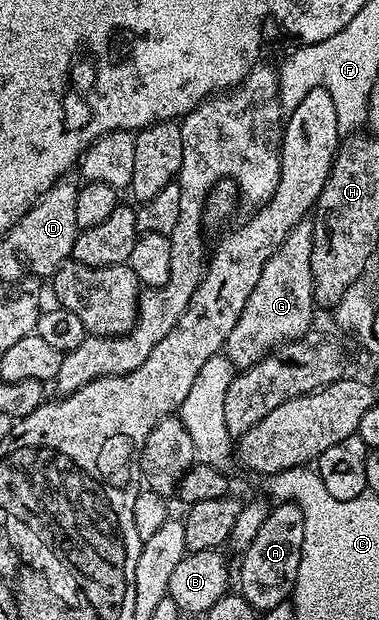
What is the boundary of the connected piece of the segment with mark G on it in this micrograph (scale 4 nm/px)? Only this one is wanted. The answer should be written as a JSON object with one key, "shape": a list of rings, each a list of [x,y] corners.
{"shape":[[[307,220],[296,224],[292,232],[276,248],[276,252],[264,264],[264,272],[260,272],[260,280],[256,280],[256,288],[252,288],[252,296],[248,296],[248,304],[244,304],[244,312],[240,312],[240,320],[236,320],[236,328],[228,332],[228,340],[224,353],[235,368],[245,368],[262,361],[278,345],[289,344],[292,340],[303,338],[311,333],[314,322],[314,281],[312,280],[312,244],[314,243],[314,223]]]}

